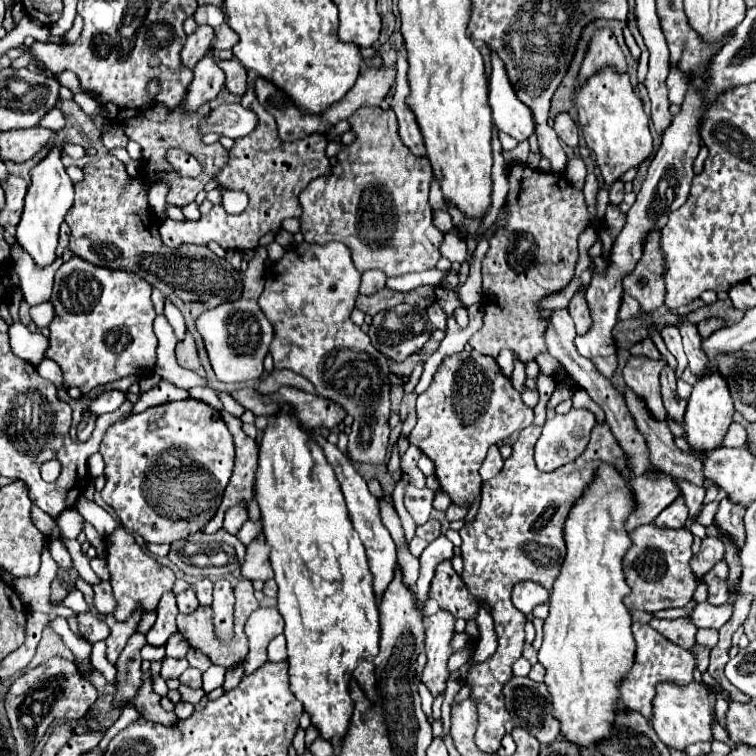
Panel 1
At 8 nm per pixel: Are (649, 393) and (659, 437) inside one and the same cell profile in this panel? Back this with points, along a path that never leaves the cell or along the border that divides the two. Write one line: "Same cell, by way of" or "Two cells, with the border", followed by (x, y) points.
Two cells, with the border (631, 389), (633, 393), (637, 394), (637, 397), (641, 398), (641, 401), (644, 401), (649, 413), (652, 413), (654, 418), (660, 422), (667, 419)

